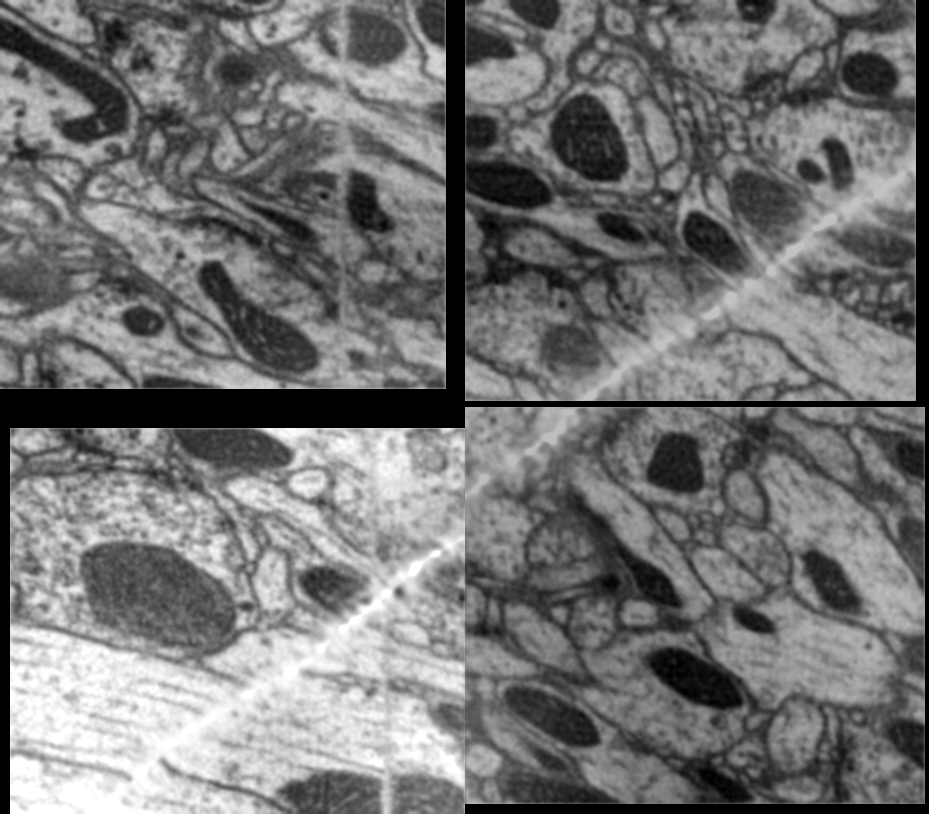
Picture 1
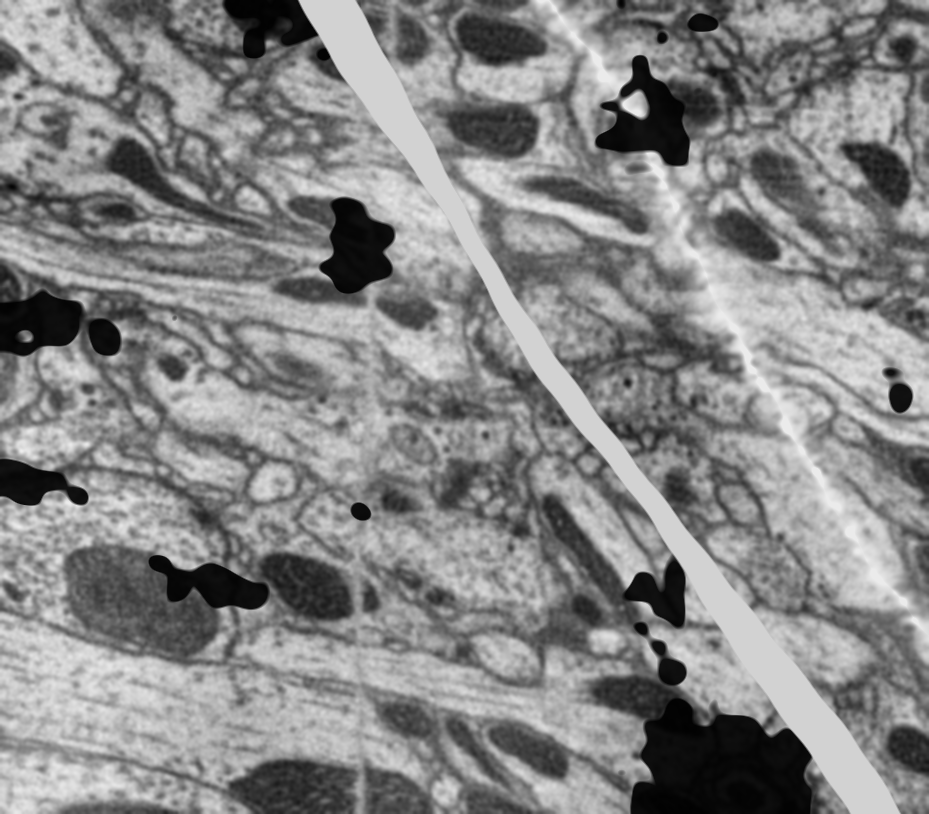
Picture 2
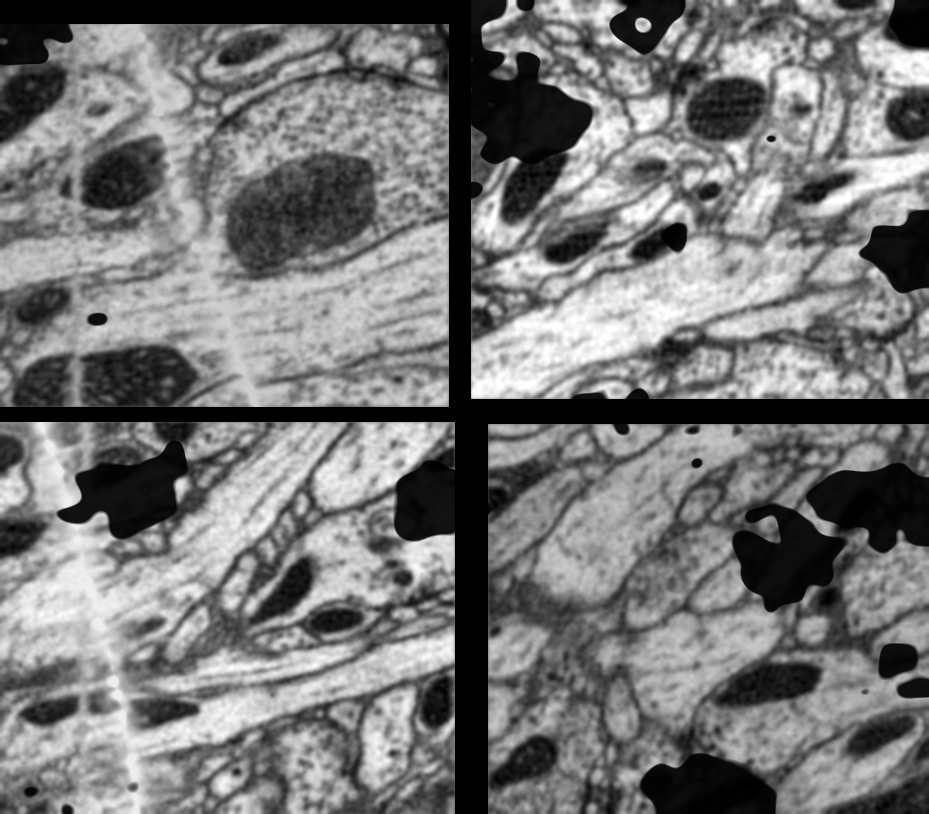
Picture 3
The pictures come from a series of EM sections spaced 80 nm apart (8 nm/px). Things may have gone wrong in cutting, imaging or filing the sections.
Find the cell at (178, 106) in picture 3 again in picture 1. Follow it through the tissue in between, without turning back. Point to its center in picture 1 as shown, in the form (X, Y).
(309, 484)

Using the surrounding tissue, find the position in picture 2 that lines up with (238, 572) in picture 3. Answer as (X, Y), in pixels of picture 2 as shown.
(205, 162)

